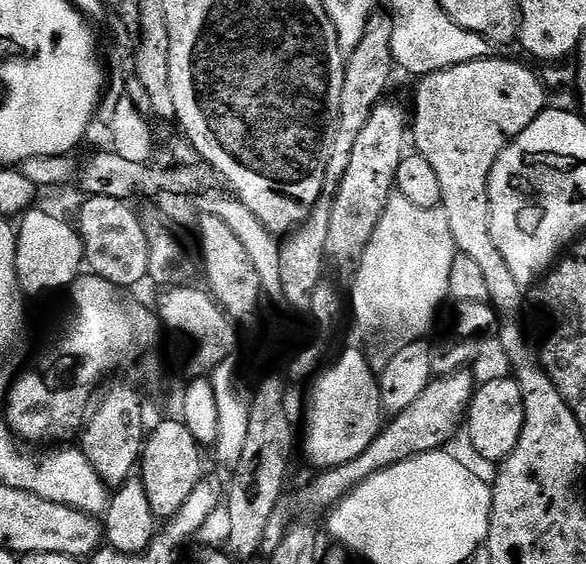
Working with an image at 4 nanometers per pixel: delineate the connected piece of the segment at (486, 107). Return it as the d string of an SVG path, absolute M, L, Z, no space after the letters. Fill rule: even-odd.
M473 61L457 65L444 71L430 73L417 82L418 94L414 97L414 113L412 109L412 145L417 156L428 159L440 179L442 203L440 208L448 215L448 227L452 231L452 239L457 252L468 255L480 266L490 301L499 314L514 317L522 309L523 286L516 283L512 271L508 271L508 263L504 263L504 255L500 255L500 247L492 239L492 211L488 196L488 178L498 156L532 123L538 116L546 112L547 86L543 78L538 77L526 65L518 61Z

